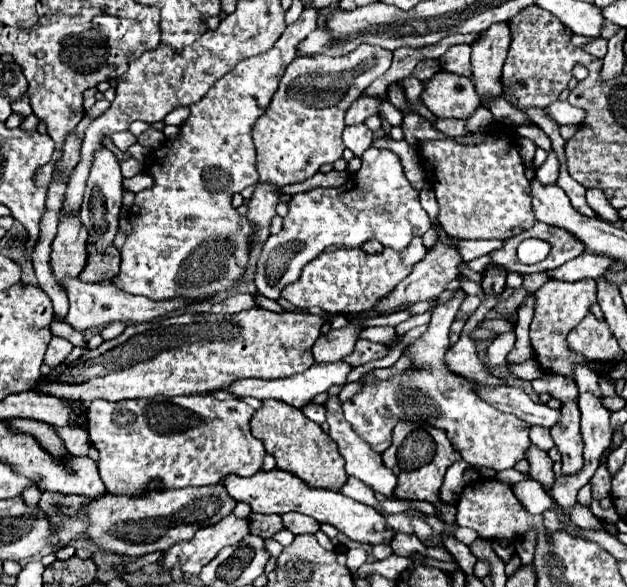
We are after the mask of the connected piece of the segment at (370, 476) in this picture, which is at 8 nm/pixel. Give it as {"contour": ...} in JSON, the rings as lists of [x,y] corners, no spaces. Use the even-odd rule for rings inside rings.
{"contour":[[[335,386],[335,388],[329,388],[327,394],[327,402],[323,404],[325,410],[327,410],[327,424],[329,424],[329,436],[337,442],[339,446],[339,454],[343,456],[345,460],[345,472],[359,478],[361,482],[365,482],[369,488],[373,488],[375,492],[381,492],[385,498],[393,498],[393,490],[395,490],[395,484],[397,484],[397,478],[395,474],[389,470],[389,468],[383,468],[383,460],[377,452],[371,450],[371,446],[361,440],[361,436],[353,430],[353,426],[343,418],[343,410],[341,410],[341,400],[339,400],[339,392],[341,392],[341,386]]]}

